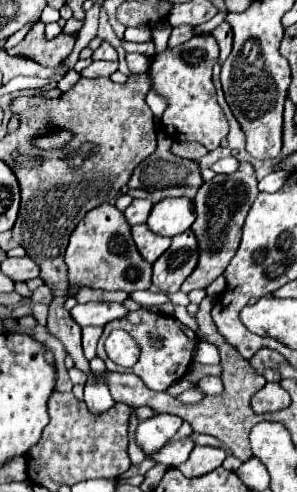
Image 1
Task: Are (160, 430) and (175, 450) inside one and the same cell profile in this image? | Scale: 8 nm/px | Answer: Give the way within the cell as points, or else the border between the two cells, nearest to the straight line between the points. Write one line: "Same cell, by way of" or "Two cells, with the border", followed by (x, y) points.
Two cells, with the border (148, 456), (149, 454), (154, 454), (156, 451), (158, 451), (158, 449), (165, 447), (166, 443), (169, 443), (173, 439)

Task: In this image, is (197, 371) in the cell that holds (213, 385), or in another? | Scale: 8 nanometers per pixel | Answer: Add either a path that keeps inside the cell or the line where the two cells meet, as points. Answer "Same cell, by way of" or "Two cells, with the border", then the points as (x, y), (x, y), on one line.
Two cells, with the border (196, 386), (198, 384), (198, 381), (200, 381), (202, 377), (208, 375), (221, 376)

